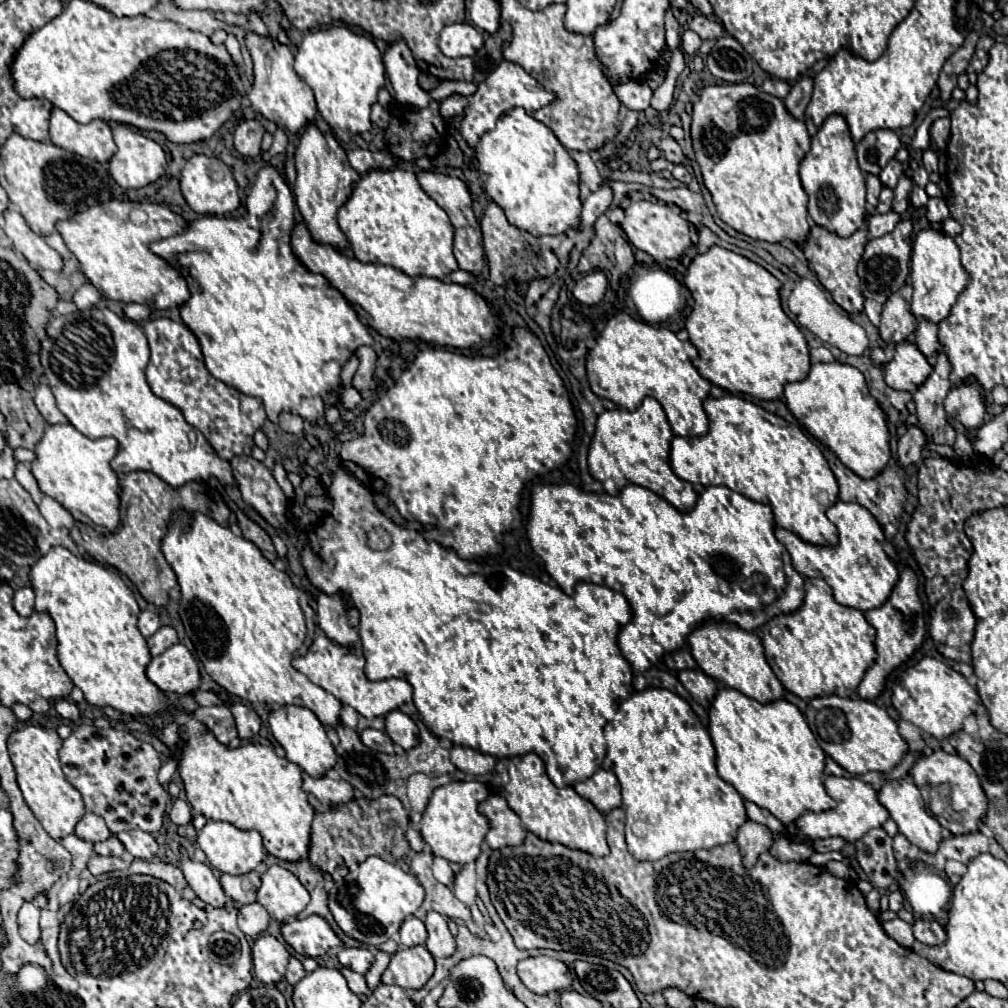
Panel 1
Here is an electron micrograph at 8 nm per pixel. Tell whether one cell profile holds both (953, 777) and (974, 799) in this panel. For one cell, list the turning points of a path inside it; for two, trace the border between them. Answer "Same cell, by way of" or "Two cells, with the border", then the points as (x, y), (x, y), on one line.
Same cell, by way of (962, 786)

